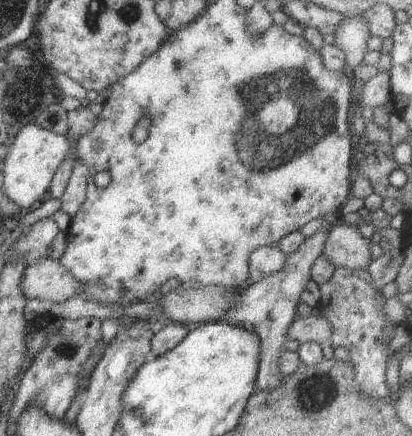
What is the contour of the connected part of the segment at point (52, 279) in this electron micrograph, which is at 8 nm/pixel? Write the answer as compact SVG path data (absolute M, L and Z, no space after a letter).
M40 257L25 268L21 289L27 299L60 302L77 296L83 287L59 260Z

